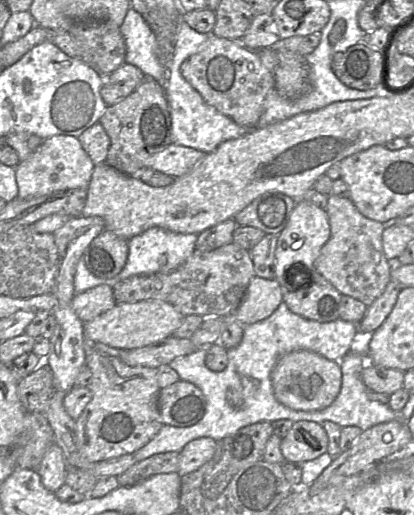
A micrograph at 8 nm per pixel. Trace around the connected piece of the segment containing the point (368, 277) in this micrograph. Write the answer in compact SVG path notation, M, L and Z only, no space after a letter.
M327 196L326 212L330 237L315 260L314 270L307 272L319 273L342 295L350 296L369 306L390 282L391 270L395 263L389 261L384 254L382 234L385 225L363 216L350 198Z

